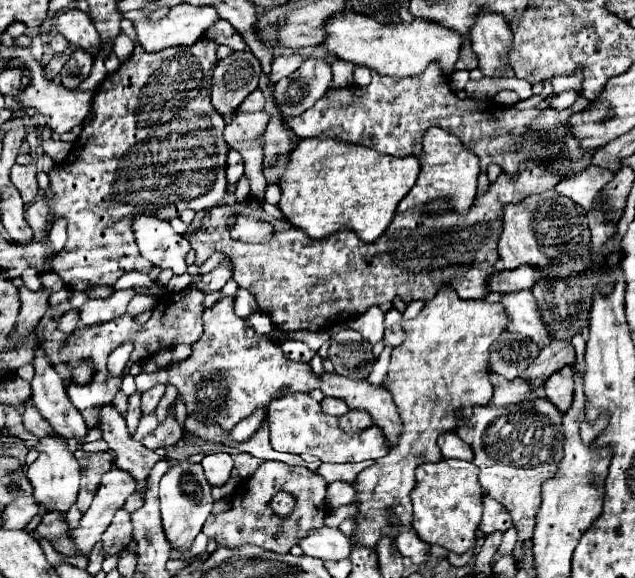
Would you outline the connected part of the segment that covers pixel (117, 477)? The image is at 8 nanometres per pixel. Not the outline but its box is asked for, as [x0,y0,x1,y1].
[67,467,135,557]

